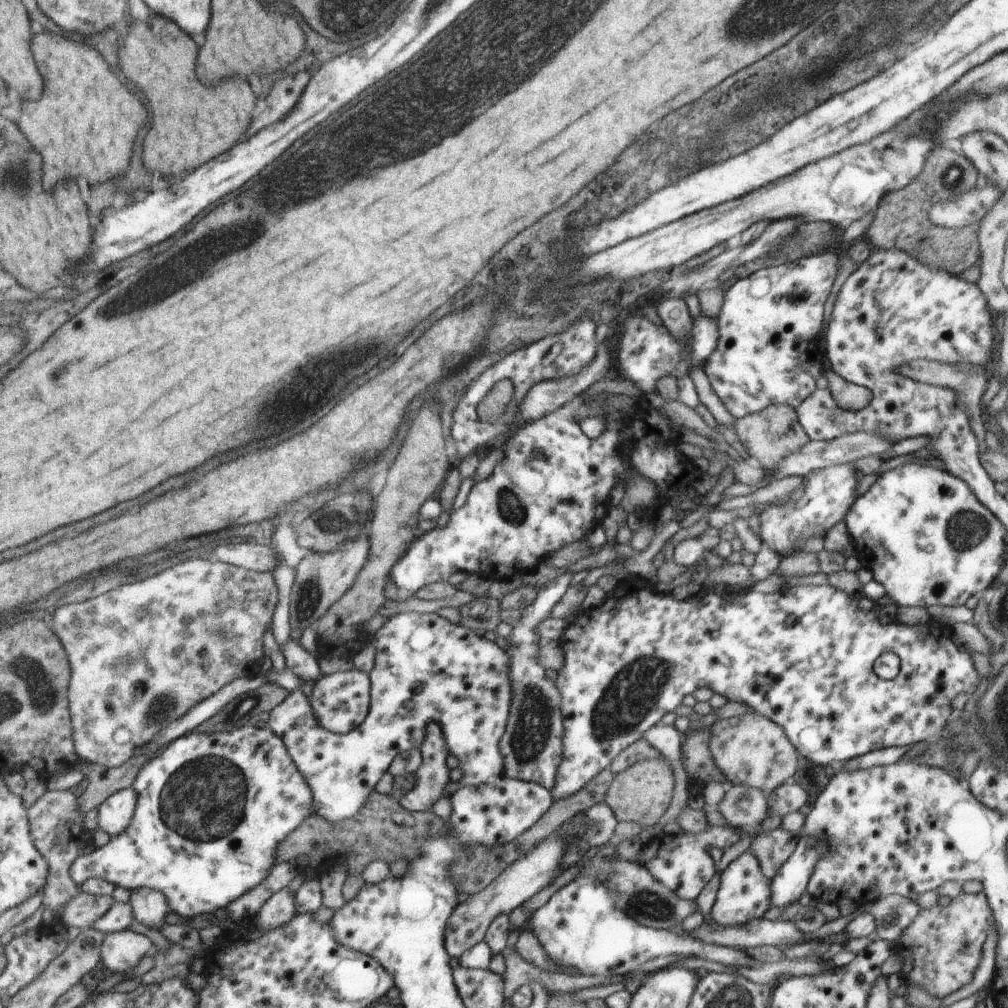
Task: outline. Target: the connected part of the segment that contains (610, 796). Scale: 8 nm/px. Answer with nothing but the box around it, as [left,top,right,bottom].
[604,757,674,828]

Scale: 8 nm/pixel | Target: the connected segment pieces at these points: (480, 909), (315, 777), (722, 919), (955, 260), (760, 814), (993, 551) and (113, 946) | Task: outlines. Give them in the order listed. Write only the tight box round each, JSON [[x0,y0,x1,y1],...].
[[444,832,567,958],[267,612,513,823],[711,850,771,926],[864,145,981,275],[715,785,770,834],[844,463,1005,606],[103,930,154,974]]

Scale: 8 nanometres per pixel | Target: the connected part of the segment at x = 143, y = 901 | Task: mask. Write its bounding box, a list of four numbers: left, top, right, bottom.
[130,887,174,931]

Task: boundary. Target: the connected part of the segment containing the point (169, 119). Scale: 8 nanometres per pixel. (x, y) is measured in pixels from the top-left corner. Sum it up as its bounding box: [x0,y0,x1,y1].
[119,15,258,184]

